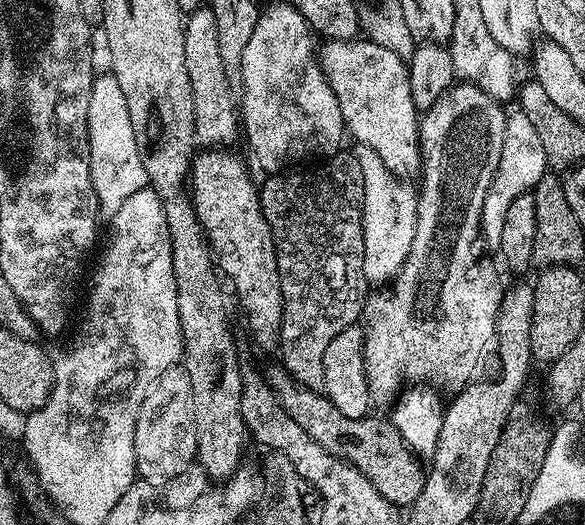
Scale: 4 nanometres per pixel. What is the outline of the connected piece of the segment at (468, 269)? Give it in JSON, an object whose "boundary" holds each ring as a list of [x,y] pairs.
{"boundary":[[[458,82],[450,87],[447,93],[443,93],[443,97],[439,97],[439,101],[435,101],[435,105],[431,105],[429,111],[424,112],[420,116],[421,170],[419,172],[419,180],[421,179],[421,191],[419,187],[419,194],[415,199],[415,222],[413,224],[411,253],[407,253],[407,257],[401,266],[401,272],[393,276],[390,287],[378,290],[381,291],[378,295],[373,293],[366,298],[365,310],[363,312],[365,372],[367,373],[369,398],[374,404],[389,402],[389,404],[392,404],[402,390],[401,382],[404,379],[410,379],[408,382],[413,385],[442,383],[443,386],[450,387],[450,392],[456,393],[460,391],[462,387],[466,386],[476,376],[473,374],[477,371],[477,362],[480,361],[481,354],[485,351],[485,346],[488,343],[490,346],[494,342],[497,333],[497,318],[501,309],[503,286],[501,287],[500,281],[497,280],[497,275],[493,272],[492,265],[480,263],[477,260],[477,238],[481,235],[481,214],[485,211],[485,198],[489,195],[489,187],[492,188],[494,186],[495,169],[499,165],[499,157],[503,153],[503,133],[505,132],[506,114],[506,108],[498,103],[496,99],[492,99],[487,93],[483,93],[483,89],[479,89],[470,83]]]}

